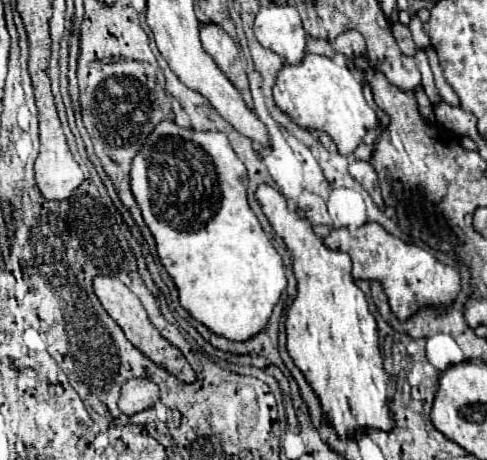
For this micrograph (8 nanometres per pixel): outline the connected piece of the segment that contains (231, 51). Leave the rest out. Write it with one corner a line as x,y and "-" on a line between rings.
213,23
201,27
201,43
203,43
203,49
215,59
217,67
227,75
227,79
231,79
231,83
235,83
235,87
241,91
247,107
251,107
251,111
253,111
249,79
247,79
245,67
239,59
237,43
219,25
213,25

